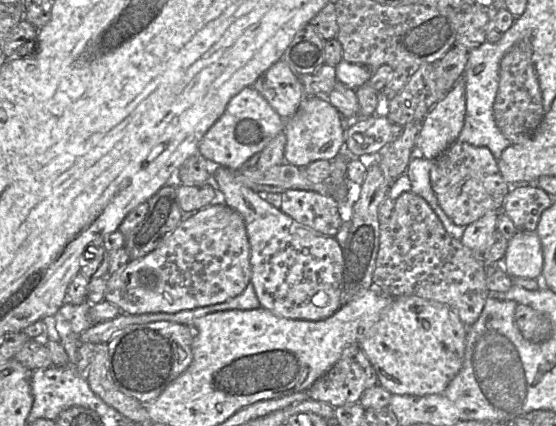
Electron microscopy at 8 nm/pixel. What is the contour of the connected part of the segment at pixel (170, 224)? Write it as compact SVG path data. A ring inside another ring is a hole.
M168 185L160 188L149 198L148 211L142 220L126 237L125 245L130 260L144 257L162 244L178 227L185 217L177 201L177 185Z

